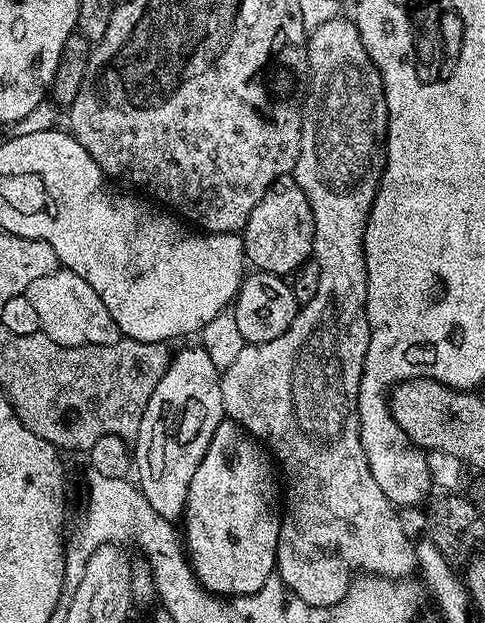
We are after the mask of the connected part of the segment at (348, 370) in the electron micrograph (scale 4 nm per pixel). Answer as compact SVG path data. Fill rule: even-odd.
M345 16L327 20L321 27L311 30L308 39L308 79L306 90L301 100L302 131L299 133L299 157L296 160L292 176L299 187L304 190L310 203L310 211L314 219L314 235L312 236L311 260L318 263L318 291L310 303L300 305L300 314L288 321L288 329L278 339L270 339L261 345L245 344L242 351L238 351L238 359L227 362L220 374L222 387L222 403L224 416L227 420L238 422L246 432L252 434L257 441L263 443L270 450L271 456L278 462L282 470L286 488L282 493L282 524L278 535L276 548L275 576L298 599L310 603L314 607L330 607L338 603L346 595L352 585L352 578L357 575L375 575L377 577L391 577L393 579L411 578L411 573L417 572L416 545L408 538L402 522L396 518L397 510L391 501L382 495L382 487L374 483L374 475L370 475L370 463L366 463L366 455L362 451L360 438L360 424L356 414L358 403L358 387L362 383L362 367L366 359L366 351L370 343L370 331L366 319L366 259L364 258L364 236L366 223L370 215L370 207L374 203L374 186L379 184L387 161L387 133L388 133L388 108L386 107L385 89L382 87L381 73L377 65L369 58L365 44L362 43L361 33L357 29L355 20L346 19ZM337 197L347 197L346 205L338 202Z

